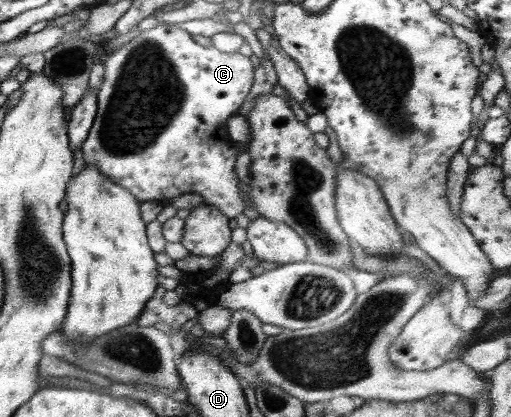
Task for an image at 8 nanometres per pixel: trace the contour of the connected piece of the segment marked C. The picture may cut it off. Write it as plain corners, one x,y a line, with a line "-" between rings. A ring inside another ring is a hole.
160,24
148,31
143,31
140,36
116,48
116,51
110,55
104,56
105,72
103,82
97,93
97,114
94,118
94,126
90,129
86,141
82,143
80,148
87,165
93,165
110,181
127,189
141,203
144,201
157,201
164,204
166,201
184,193
198,193
198,195
204,197
204,204
211,204
230,220
243,213
245,205
242,190
239,188
238,176
235,172
238,149
225,129
228,119
237,113
240,106
245,103
246,95
250,93
255,68
252,66
250,58
237,50
222,53
214,46
205,47
198,44
192,36
175,24

